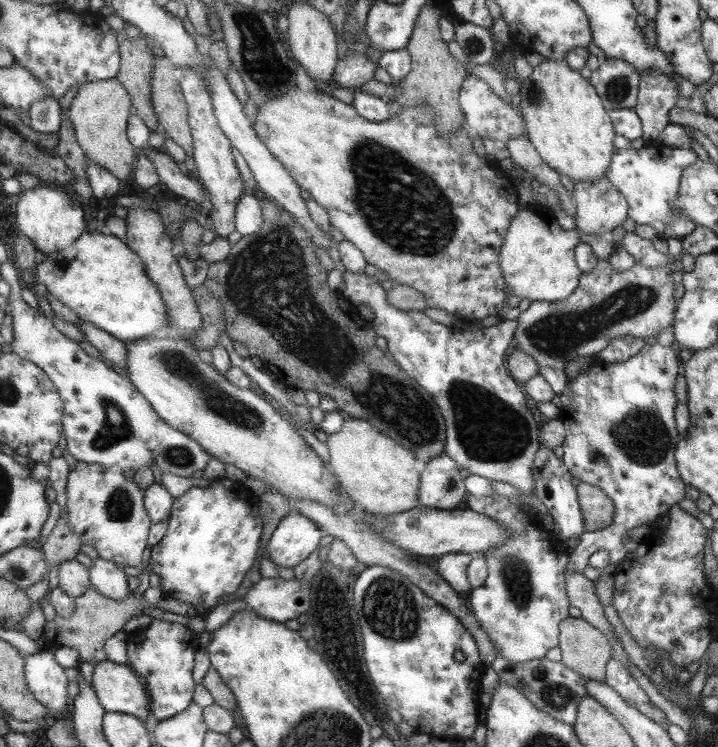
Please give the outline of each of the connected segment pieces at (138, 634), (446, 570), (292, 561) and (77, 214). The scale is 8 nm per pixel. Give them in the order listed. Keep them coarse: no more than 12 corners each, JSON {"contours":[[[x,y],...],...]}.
{"contours":[[[154,619],[128,634],[128,665],[159,721],[192,705],[198,638]],[[448,553],[439,557],[437,573],[466,597],[470,554]],[[296,512],[284,516],[268,558],[294,568],[318,546],[322,532]],[[40,184],[18,194],[16,222],[40,254],[84,233],[81,198]]]}

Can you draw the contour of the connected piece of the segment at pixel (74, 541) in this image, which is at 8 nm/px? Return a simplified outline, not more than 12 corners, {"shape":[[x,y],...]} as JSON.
{"shape":[[68,514],[41,540],[49,573],[75,559],[84,542],[72,533]]}

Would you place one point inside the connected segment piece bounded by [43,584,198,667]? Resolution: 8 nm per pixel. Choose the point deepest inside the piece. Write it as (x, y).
(95, 619)

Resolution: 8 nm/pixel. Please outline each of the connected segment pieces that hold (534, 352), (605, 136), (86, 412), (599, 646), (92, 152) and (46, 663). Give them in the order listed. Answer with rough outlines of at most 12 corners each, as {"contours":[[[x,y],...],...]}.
{"contours":[[[609,260],[532,301],[518,349],[540,370],[673,326],[673,266]],[[548,59],[521,82],[524,130],[574,183],[606,176],[615,126],[592,82]],[[10,259],[12,350],[64,401],[79,462],[179,477],[210,454],[22,299]],[[581,618],[560,623],[567,667],[605,682],[612,647]],[[116,78],[79,87],[78,144],[120,182],[135,164],[130,96]],[[48,648],[26,657],[27,684],[52,715],[68,704],[68,678]]]}

